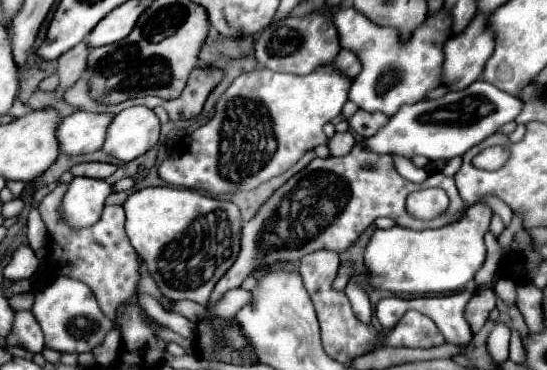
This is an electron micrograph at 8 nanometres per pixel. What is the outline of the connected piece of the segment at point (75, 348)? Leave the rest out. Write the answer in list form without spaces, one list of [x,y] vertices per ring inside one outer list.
[[[59,277],[51,285],[35,293],[35,303],[31,311],[45,333],[45,347],[61,353],[93,351],[115,327],[113,321],[107,319],[107,315],[101,315],[101,307],[97,299],[93,299],[93,291],[89,291],[89,285],[71,277]]]

